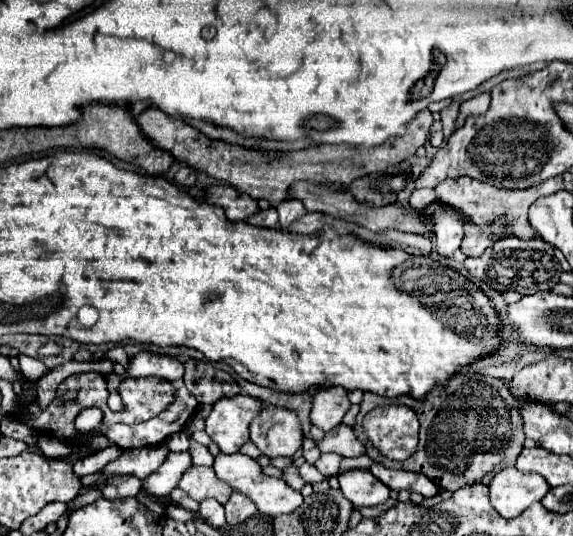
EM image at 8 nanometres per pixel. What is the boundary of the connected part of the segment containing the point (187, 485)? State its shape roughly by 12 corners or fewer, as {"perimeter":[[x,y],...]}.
{"perimeter":[[192,465],[178,487],[194,501],[214,497],[224,505],[232,489],[212,467]]}

